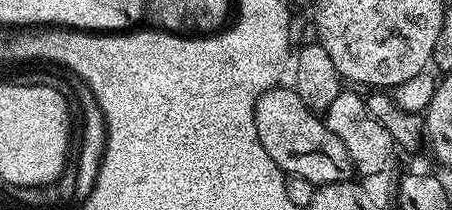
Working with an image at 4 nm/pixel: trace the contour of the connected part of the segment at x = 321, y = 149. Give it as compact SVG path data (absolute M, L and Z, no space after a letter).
M290 86L269 88L254 107L256 134L268 150L268 158L280 166L286 176L299 176L315 186L340 184L351 179L354 163L344 150L344 142L328 130L325 119L313 112Z

